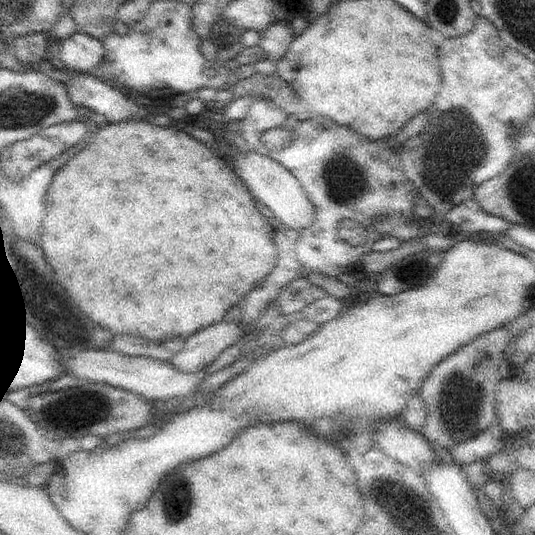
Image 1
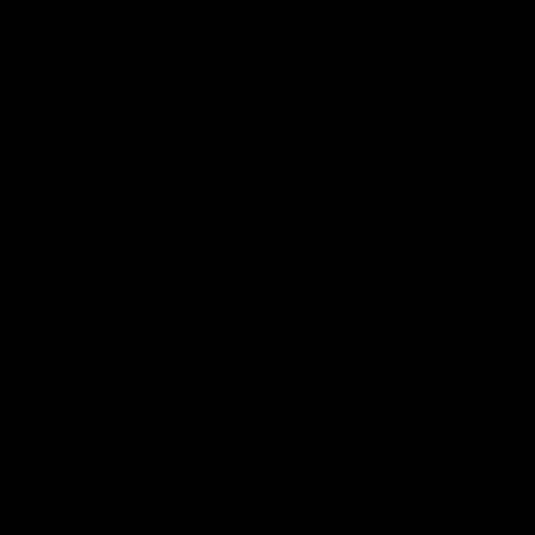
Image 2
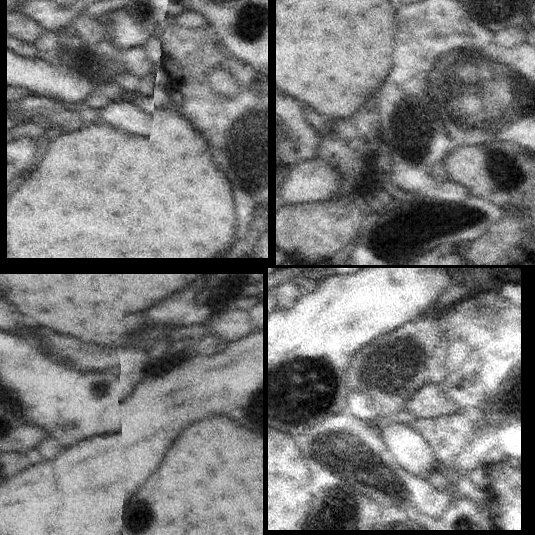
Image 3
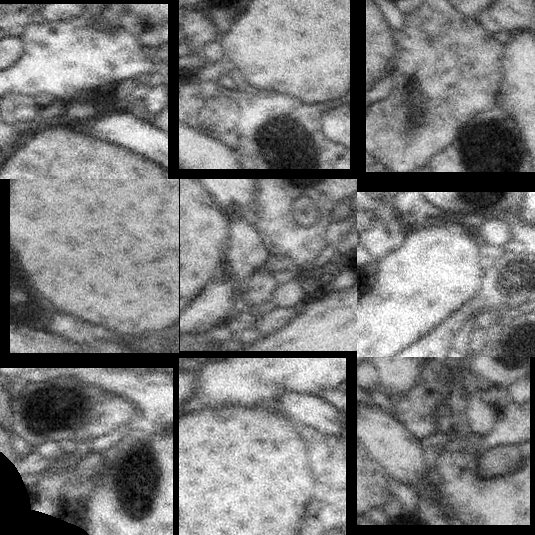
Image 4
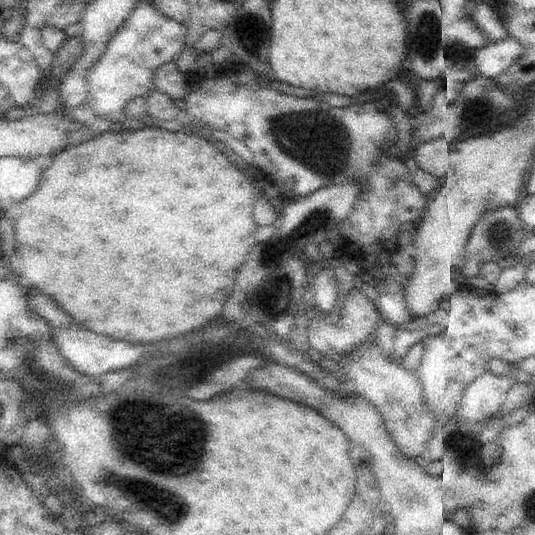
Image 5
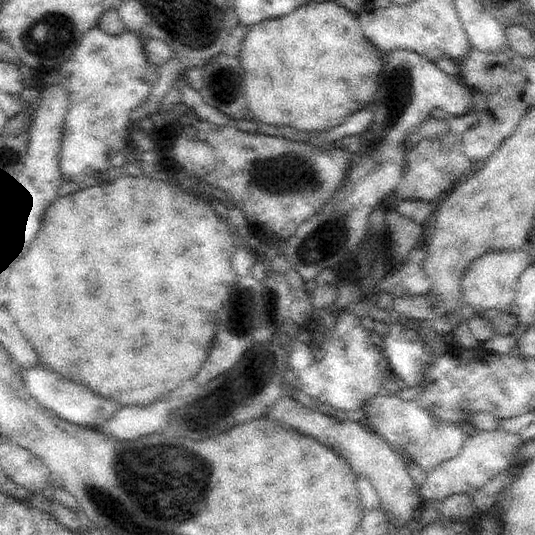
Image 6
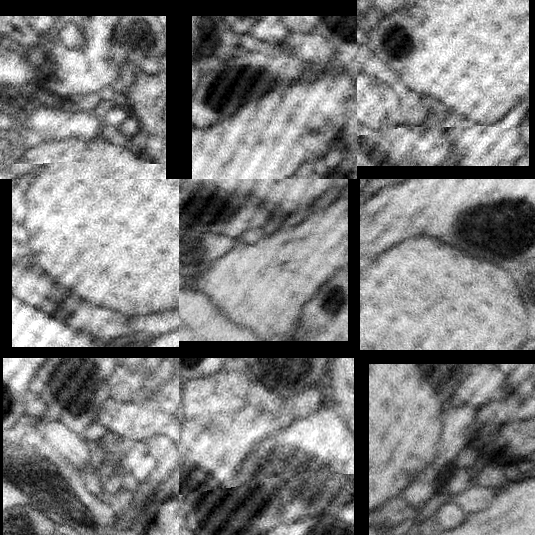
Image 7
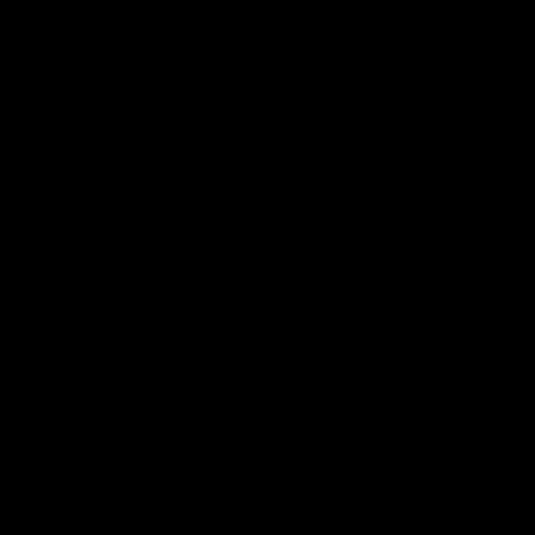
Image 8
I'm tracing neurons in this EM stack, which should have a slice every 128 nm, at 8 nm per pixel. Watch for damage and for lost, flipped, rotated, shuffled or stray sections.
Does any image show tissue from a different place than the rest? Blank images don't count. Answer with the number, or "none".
none

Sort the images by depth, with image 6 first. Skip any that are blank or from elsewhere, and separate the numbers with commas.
6, 5, 4, 1, 7, 3

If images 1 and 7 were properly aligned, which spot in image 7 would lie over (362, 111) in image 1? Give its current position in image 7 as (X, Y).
(472, 89)

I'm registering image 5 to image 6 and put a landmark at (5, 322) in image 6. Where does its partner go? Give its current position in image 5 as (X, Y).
(7, 261)

